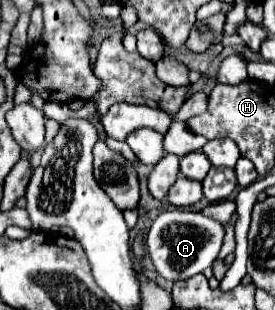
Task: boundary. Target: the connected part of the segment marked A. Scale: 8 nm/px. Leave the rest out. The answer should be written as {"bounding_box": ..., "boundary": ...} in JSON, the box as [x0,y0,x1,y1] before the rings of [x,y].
{"bounding_box":[146,209,224,281],"boundary":[[[174,209],[174,211],[164,211],[156,217],[146,239],[146,251],[156,265],[156,271],[164,279],[178,281],[178,279],[188,279],[192,275],[198,275],[206,267],[210,267],[220,253],[222,241],[224,241],[222,223],[202,215],[196,209],[188,209],[188,211]]]}

